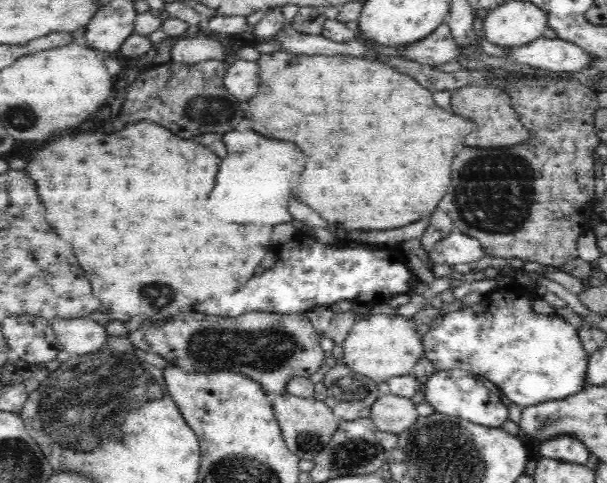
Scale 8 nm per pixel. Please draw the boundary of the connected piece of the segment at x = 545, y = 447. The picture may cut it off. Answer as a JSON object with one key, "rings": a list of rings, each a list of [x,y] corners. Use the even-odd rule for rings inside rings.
{"rings":[[[561,435],[557,438],[541,442],[539,446],[541,456],[546,459],[555,459],[585,465],[589,460],[589,450],[586,450],[585,444],[578,442],[569,435]]]}

